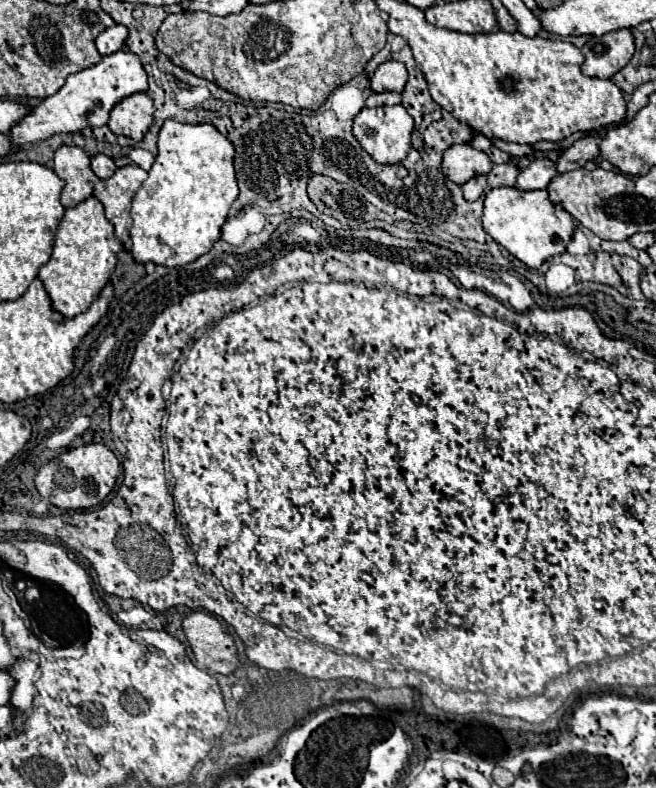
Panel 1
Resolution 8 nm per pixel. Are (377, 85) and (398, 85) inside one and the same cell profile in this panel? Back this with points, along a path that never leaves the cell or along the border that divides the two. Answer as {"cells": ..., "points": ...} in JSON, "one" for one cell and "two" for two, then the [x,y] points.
{"cells":"one","points":[[383,78]]}

